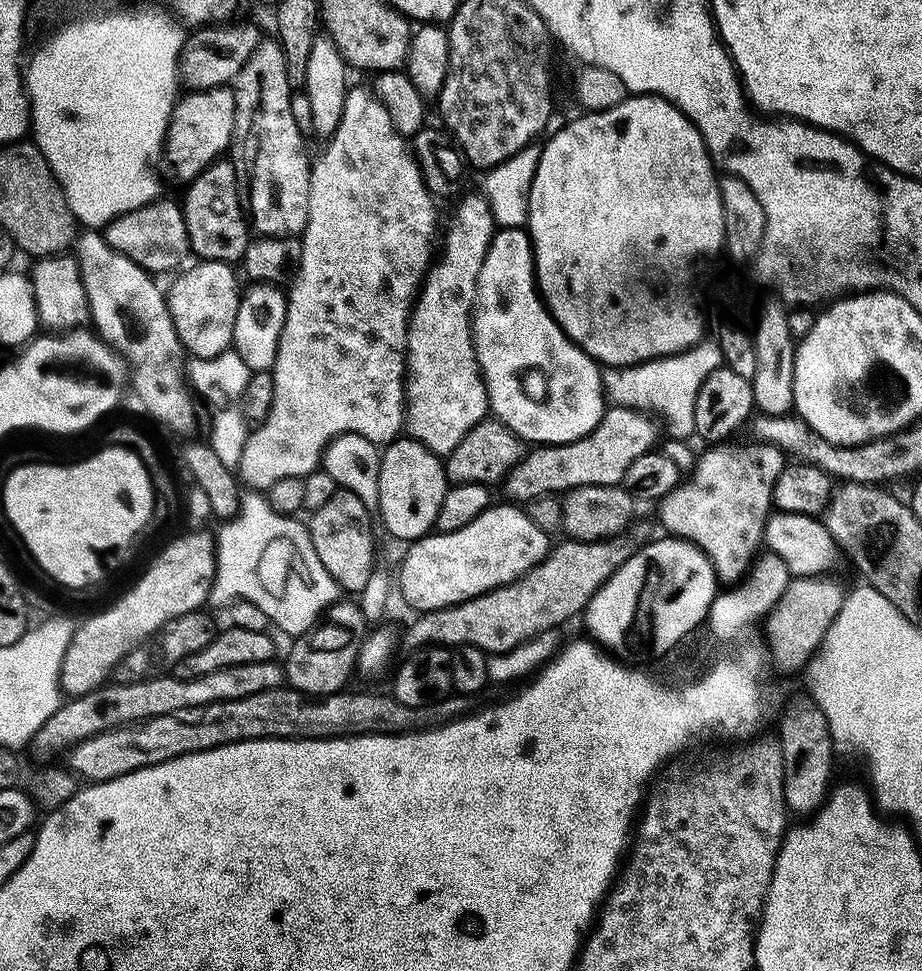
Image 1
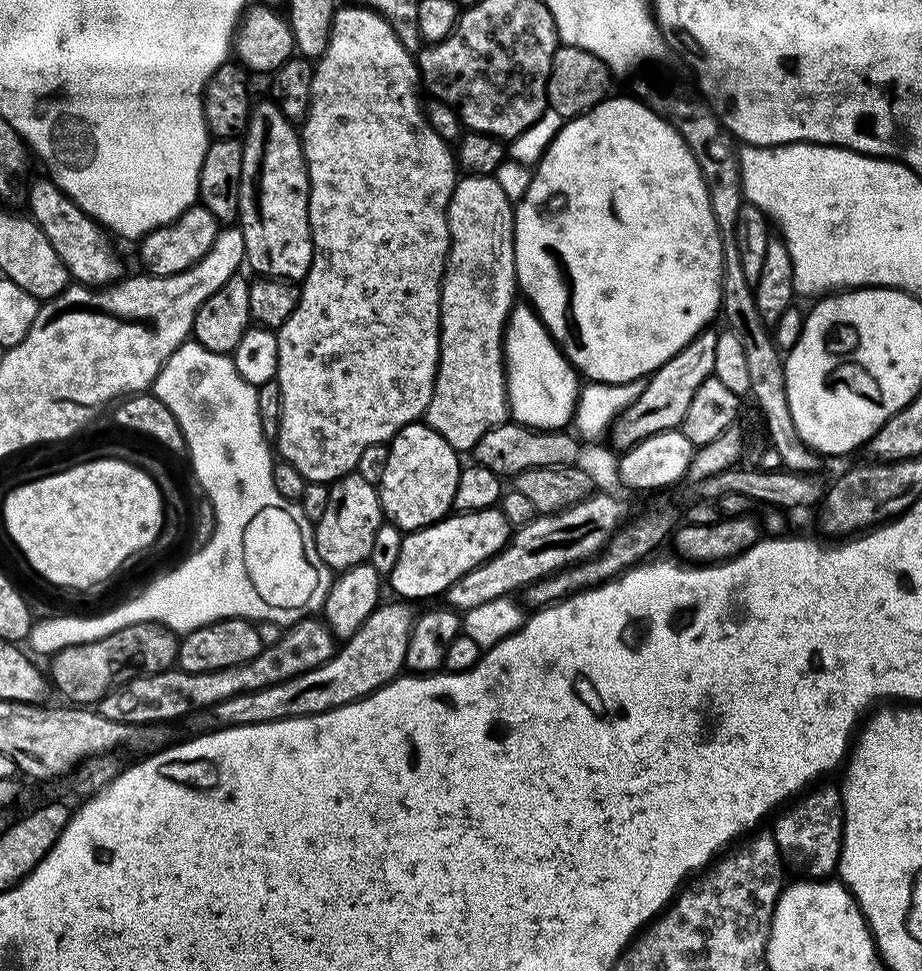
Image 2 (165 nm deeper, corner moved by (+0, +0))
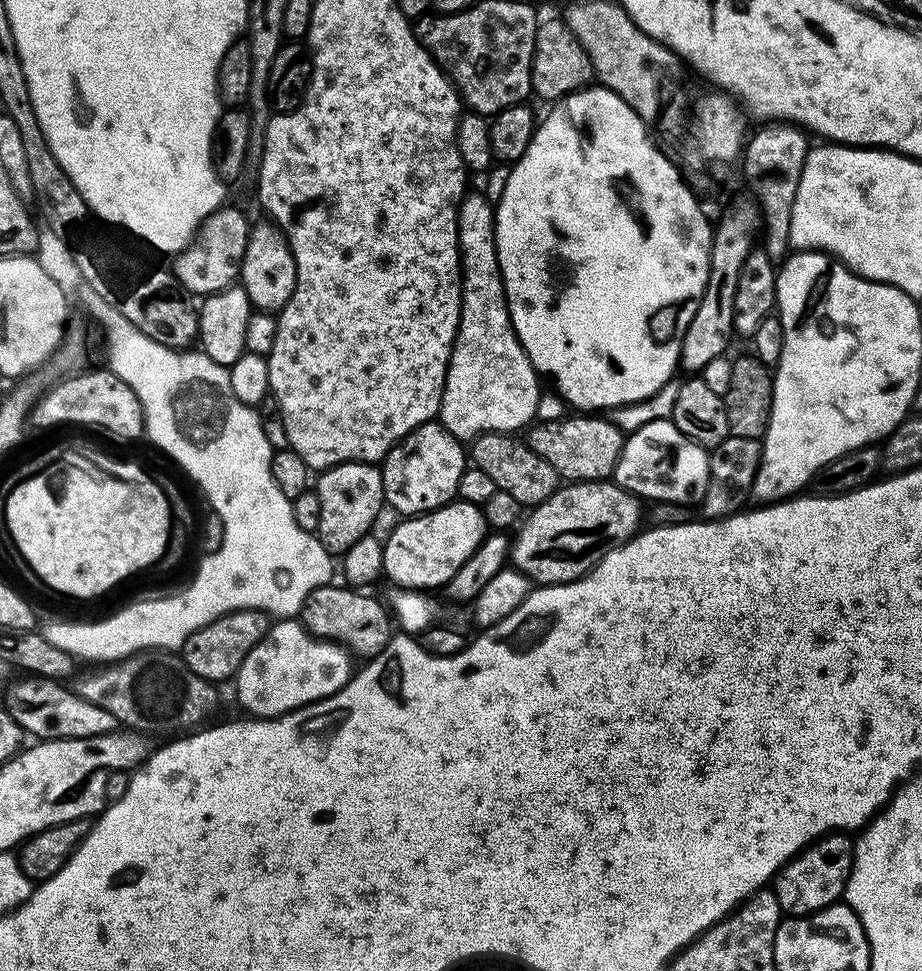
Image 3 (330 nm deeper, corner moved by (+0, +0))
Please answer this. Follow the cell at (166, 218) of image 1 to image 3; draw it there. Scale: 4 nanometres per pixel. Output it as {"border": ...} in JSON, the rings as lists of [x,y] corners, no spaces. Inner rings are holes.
{"border":[[[220,208],[204,221],[196,239],[175,257],[174,271],[178,282],[196,298],[212,296],[233,287],[240,275],[240,263],[246,254],[249,231],[250,220],[240,208]]]}

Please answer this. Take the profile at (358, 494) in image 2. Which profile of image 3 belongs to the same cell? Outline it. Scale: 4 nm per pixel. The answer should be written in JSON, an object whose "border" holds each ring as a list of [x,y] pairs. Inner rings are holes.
{"border":[[[353,462],[325,468],[315,477],[314,491],[321,503],[319,538],[330,554],[342,554],[358,542],[358,538],[369,535],[375,525],[375,515],[386,503],[382,474],[376,464]]]}

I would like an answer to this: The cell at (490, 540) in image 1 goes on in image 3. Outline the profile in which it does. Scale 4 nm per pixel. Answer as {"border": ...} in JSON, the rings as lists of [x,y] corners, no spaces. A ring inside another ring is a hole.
{"border":[[[461,499],[423,516],[401,519],[383,541],[383,575],[389,576],[397,588],[443,589],[471,558],[474,550],[478,550],[478,546],[484,543],[485,535],[486,525],[481,505]]]}

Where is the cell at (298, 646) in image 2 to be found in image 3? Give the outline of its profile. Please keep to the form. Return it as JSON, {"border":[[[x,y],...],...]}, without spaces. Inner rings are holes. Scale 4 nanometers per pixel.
{"border":[[[336,582],[323,584],[308,595],[300,608],[298,619],[304,629],[318,640],[331,640],[348,649],[353,657],[367,662],[379,658],[388,651],[388,643],[394,635],[394,620],[383,599],[367,596],[367,591],[352,586],[339,588]]]}

